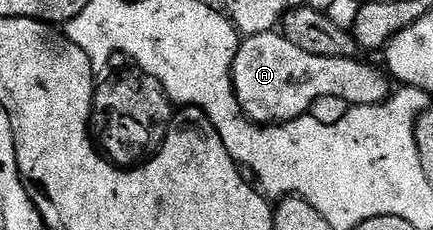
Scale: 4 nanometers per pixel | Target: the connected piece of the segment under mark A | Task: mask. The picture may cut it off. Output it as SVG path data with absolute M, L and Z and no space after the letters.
M282 32L258 33L240 40L237 55L231 62L231 85L243 116L261 126L296 121L308 114L311 104L325 95L345 99L351 107L384 104L393 93L388 74L380 66L379 70L377 66L359 60L309 55L309 51L293 47Z

